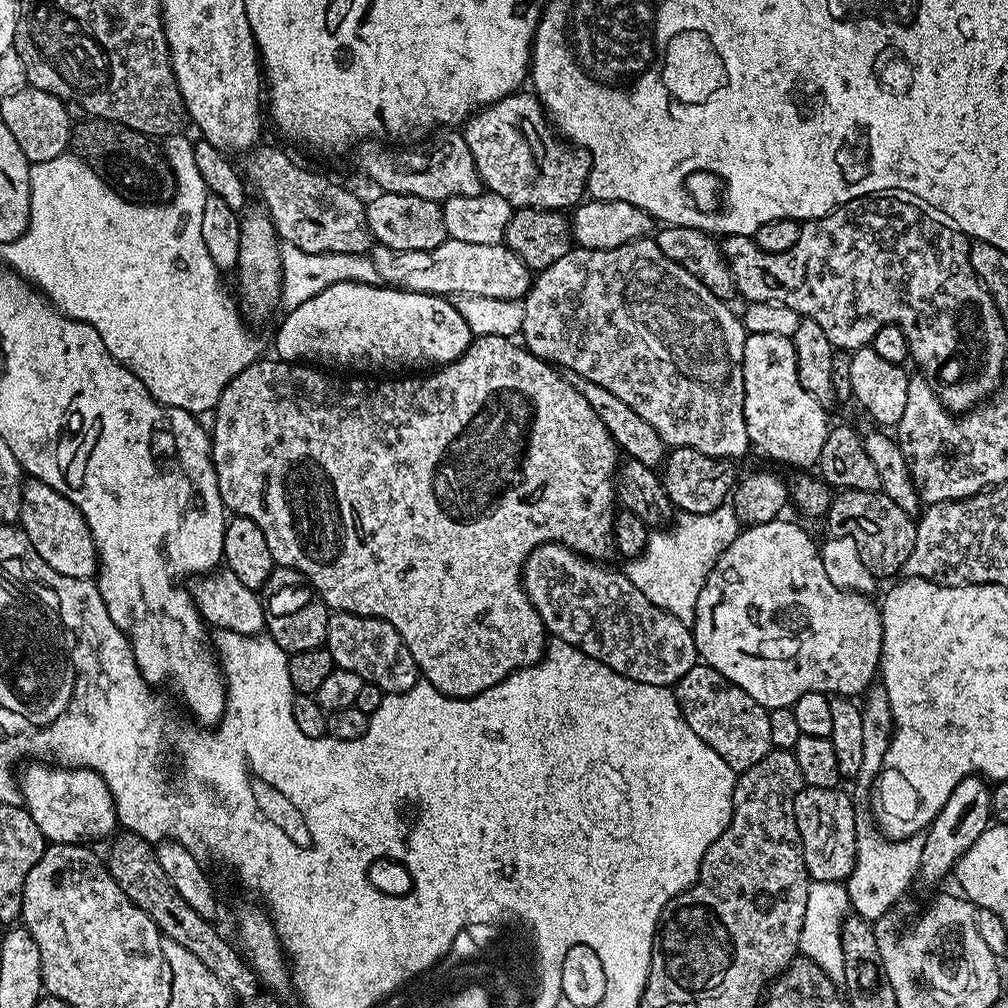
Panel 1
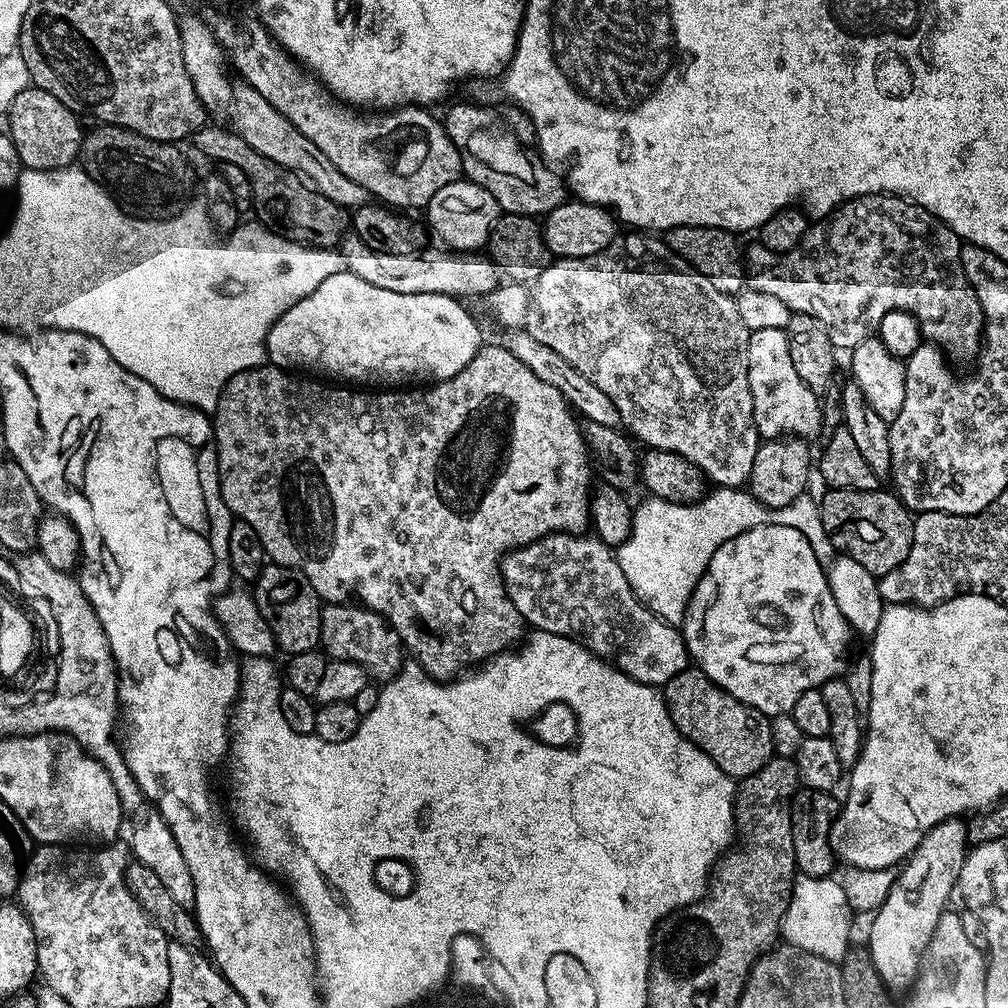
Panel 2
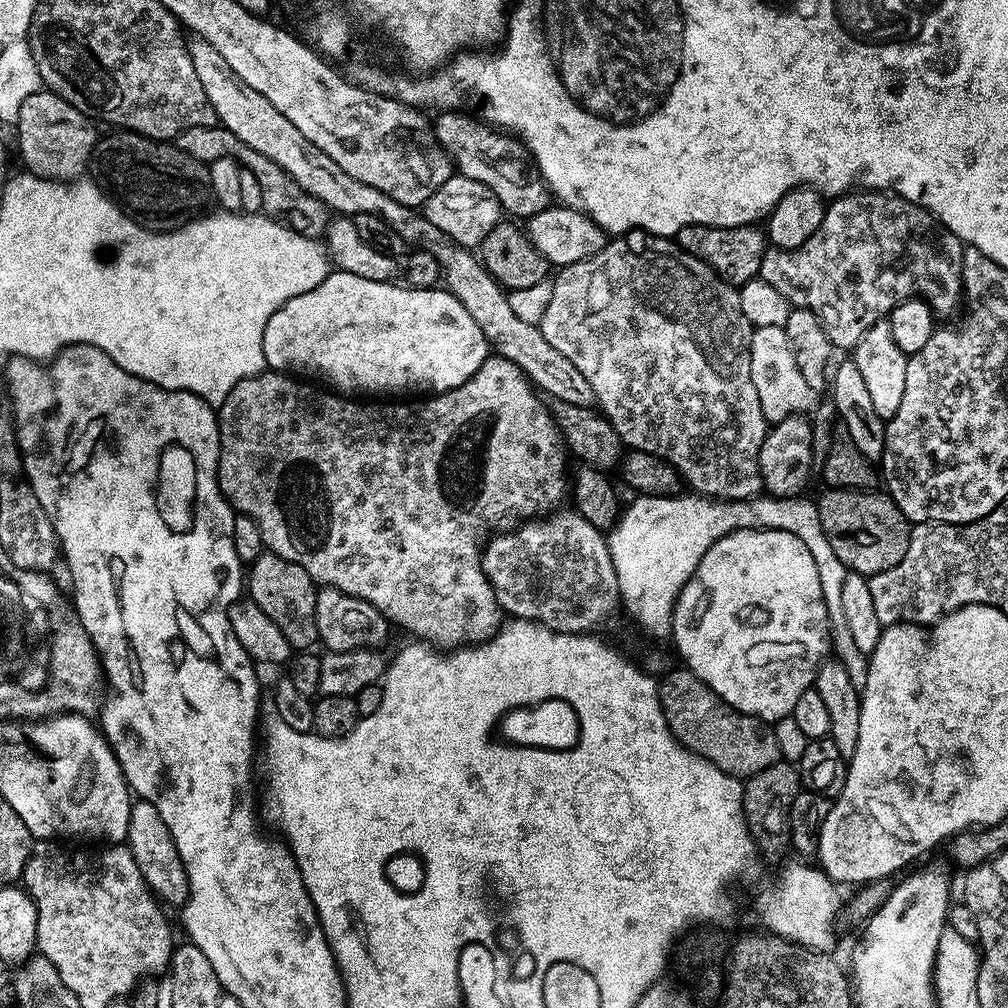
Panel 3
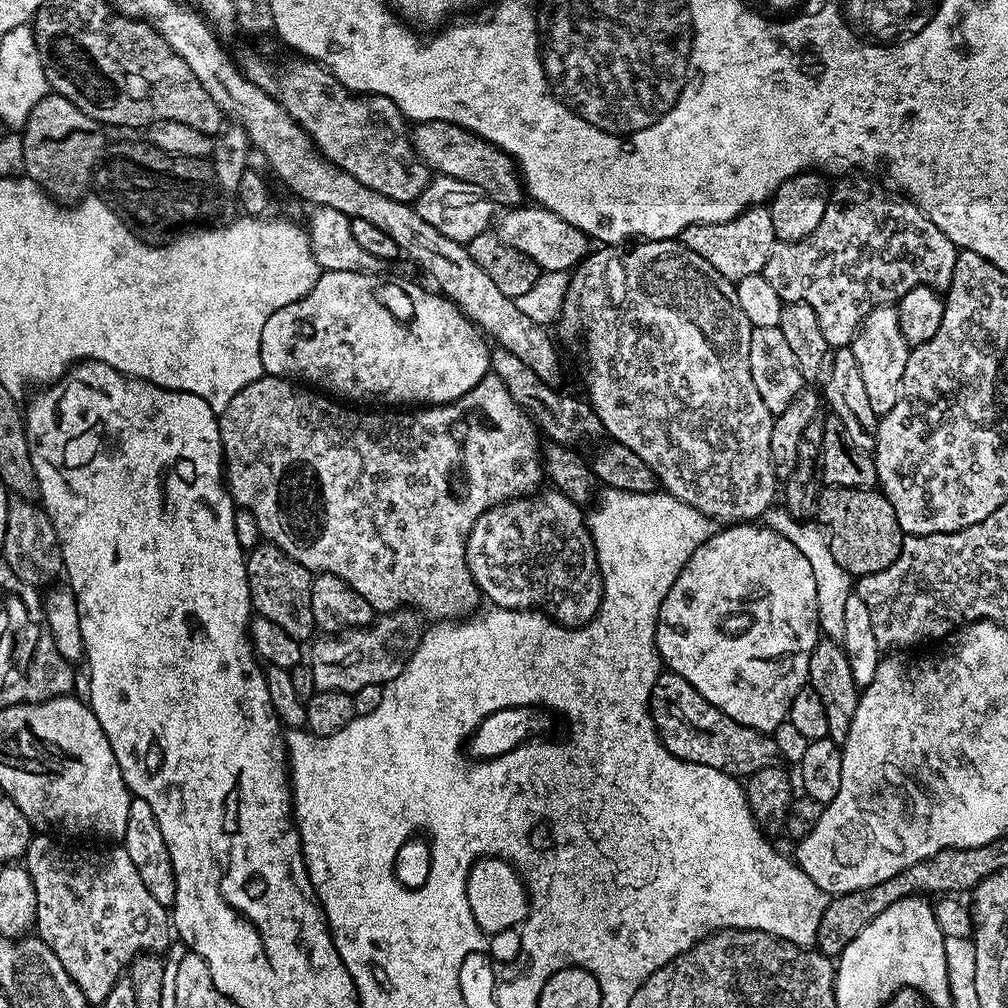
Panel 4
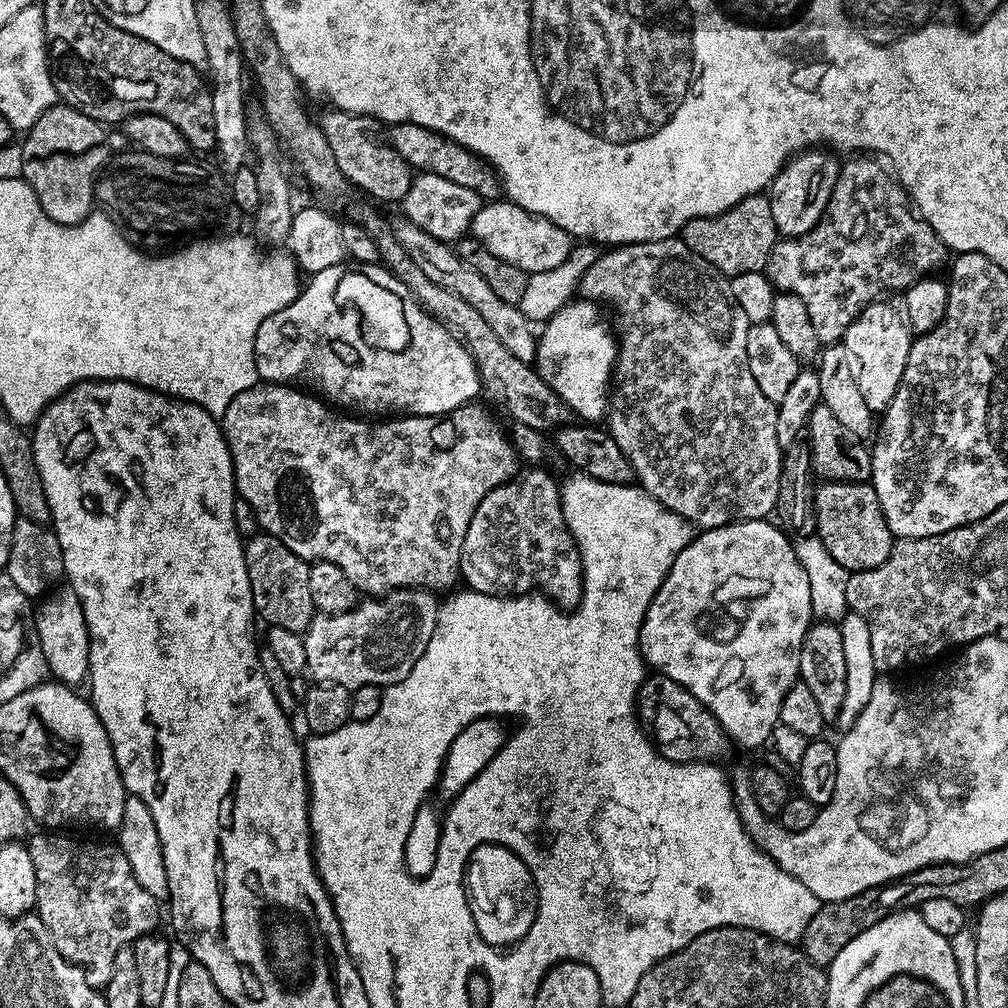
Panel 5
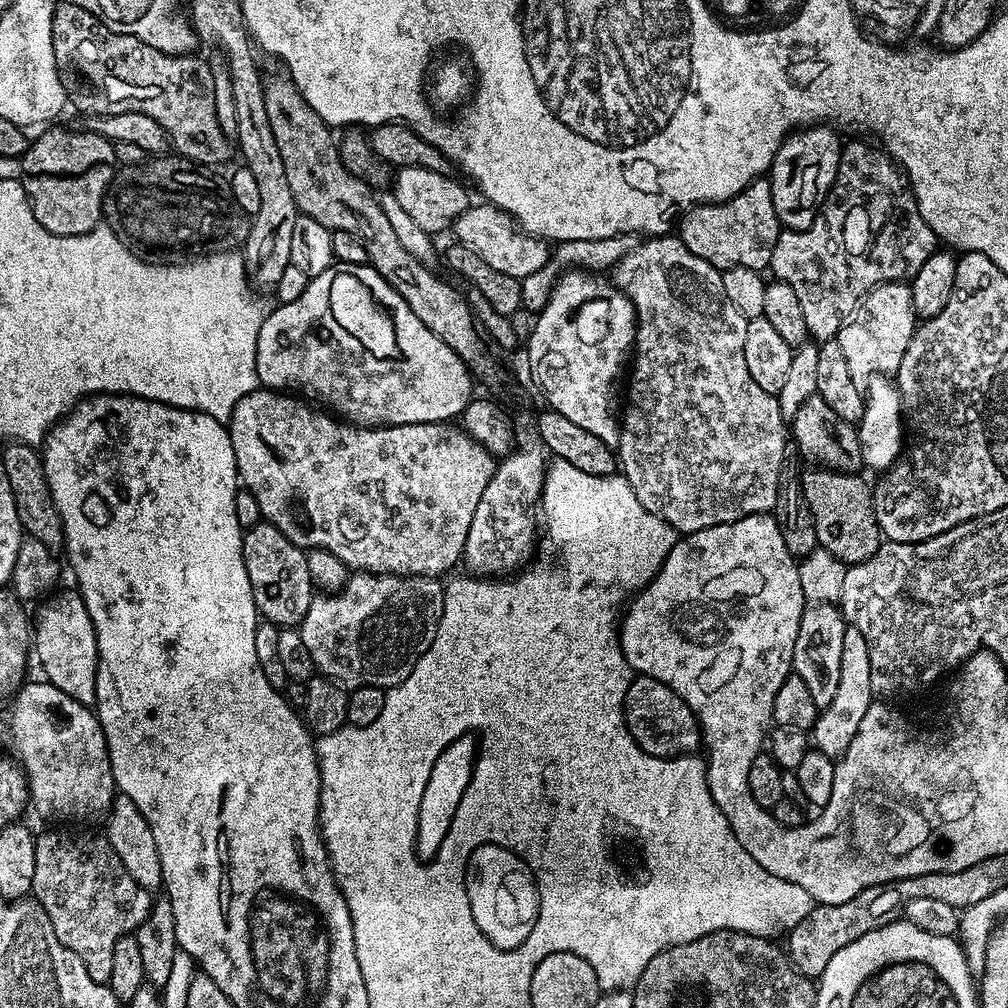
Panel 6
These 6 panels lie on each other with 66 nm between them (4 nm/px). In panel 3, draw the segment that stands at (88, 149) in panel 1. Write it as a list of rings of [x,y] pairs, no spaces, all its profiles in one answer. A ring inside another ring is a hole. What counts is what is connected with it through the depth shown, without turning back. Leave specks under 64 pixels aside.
[[[112,130],[92,147],[90,176],[101,192],[124,213],[152,232],[170,232],[197,219],[210,204],[208,165],[190,158],[175,143],[152,140],[137,132]]]

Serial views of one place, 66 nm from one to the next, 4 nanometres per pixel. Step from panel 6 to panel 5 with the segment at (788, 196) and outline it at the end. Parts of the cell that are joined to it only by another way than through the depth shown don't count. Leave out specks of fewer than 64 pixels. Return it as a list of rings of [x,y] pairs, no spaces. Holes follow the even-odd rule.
[[[819,147],[799,152],[768,185],[766,195],[770,202],[770,214],[774,214],[774,226],[781,237],[801,236],[814,230],[826,210],[826,202],[830,202],[834,182],[840,173],[841,161],[835,158],[831,151]]]

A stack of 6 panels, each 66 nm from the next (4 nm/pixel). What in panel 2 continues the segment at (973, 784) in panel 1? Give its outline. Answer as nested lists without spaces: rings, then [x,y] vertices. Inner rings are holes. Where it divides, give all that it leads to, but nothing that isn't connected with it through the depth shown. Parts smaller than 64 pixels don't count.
[[[963,819],[944,820],[938,826],[924,833],[922,842],[914,849],[903,867],[899,869],[888,898],[871,917],[871,920],[873,919],[872,933],[868,936],[869,942],[872,943],[868,944],[870,945],[873,966],[880,972],[884,984],[888,986],[905,984],[908,986],[915,981],[916,972],[920,968],[920,959],[924,957],[926,946],[934,934],[934,926],[938,926],[941,914],[949,907],[948,899],[951,898],[952,892],[954,896],[954,889],[962,874],[966,855],[964,844],[968,843],[968,826]]]

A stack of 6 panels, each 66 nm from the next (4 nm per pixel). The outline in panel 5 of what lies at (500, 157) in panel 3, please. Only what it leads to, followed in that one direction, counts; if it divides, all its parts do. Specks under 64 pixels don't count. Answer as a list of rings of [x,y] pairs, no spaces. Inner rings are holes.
[[[399,123],[387,129],[386,140],[417,173],[429,172],[438,174],[438,178],[450,178],[450,182],[458,182],[458,186],[466,186],[466,190],[474,190],[488,202],[496,200],[501,195],[502,185],[493,172],[491,164],[481,160],[458,142],[447,140],[442,134],[431,132],[417,124]]]

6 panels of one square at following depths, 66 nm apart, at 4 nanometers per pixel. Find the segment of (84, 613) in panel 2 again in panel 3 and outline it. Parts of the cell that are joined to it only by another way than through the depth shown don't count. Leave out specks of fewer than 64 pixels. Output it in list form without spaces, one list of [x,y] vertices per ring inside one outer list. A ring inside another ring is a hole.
[[[16,568],[14,580],[23,588],[26,598],[36,601],[44,599],[46,606],[53,606],[50,619],[56,622],[56,645],[54,650],[46,652],[46,676],[52,680],[52,686],[41,692],[24,692],[20,695],[16,708],[19,712],[28,712],[32,718],[44,719],[47,716],[55,716],[62,712],[75,712],[77,714],[92,714],[97,711],[102,700],[102,669],[100,658],[96,655],[96,648],[92,645],[92,639],[86,634],[86,630],[80,625],[71,603],[62,604],[60,596],[52,588],[44,588],[43,579],[34,579],[34,573],[30,570]],[[32,580],[36,580],[32,583]],[[101,684],[101,688],[100,688]],[[93,711],[93,712],[92,712]]]

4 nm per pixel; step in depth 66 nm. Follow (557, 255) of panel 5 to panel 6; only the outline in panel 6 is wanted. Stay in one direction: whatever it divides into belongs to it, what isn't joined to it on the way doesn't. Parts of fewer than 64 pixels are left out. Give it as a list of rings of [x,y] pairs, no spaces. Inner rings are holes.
[[[487,202],[479,203],[469,205],[468,209],[455,220],[452,234],[455,234],[453,237],[457,243],[472,250],[491,269],[519,281],[538,272],[547,264],[550,257],[550,246],[547,241],[520,231],[512,217],[502,209]]]

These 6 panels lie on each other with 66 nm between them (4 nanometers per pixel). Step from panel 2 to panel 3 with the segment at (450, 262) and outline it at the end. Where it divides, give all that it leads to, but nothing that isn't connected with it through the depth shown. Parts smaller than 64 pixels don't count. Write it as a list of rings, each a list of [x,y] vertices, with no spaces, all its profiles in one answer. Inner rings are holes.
[[[337,215],[329,219],[326,247],[331,263],[339,271],[358,274],[358,278],[370,278],[374,282],[387,284],[402,284],[405,288],[431,288],[442,276],[439,262],[429,252],[412,250],[403,256],[387,256],[374,250],[374,246],[366,246],[366,242],[362,242],[362,237],[358,234],[355,219],[347,216]]]

